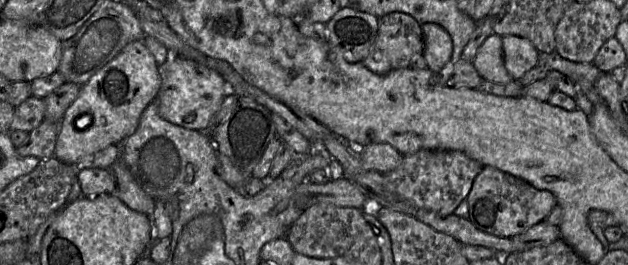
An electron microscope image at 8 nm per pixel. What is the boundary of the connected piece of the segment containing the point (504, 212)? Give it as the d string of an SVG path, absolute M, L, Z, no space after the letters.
M483 167L466 198L468 220L478 229L499 237L513 237L546 218L557 205L555 195L495 167Z

